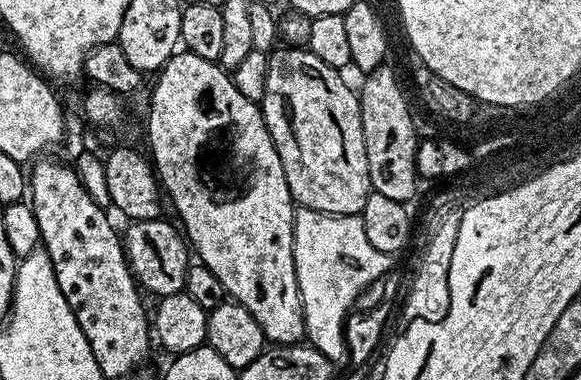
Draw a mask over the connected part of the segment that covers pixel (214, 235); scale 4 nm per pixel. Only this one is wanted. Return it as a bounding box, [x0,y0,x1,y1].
[148,52,305,346]

